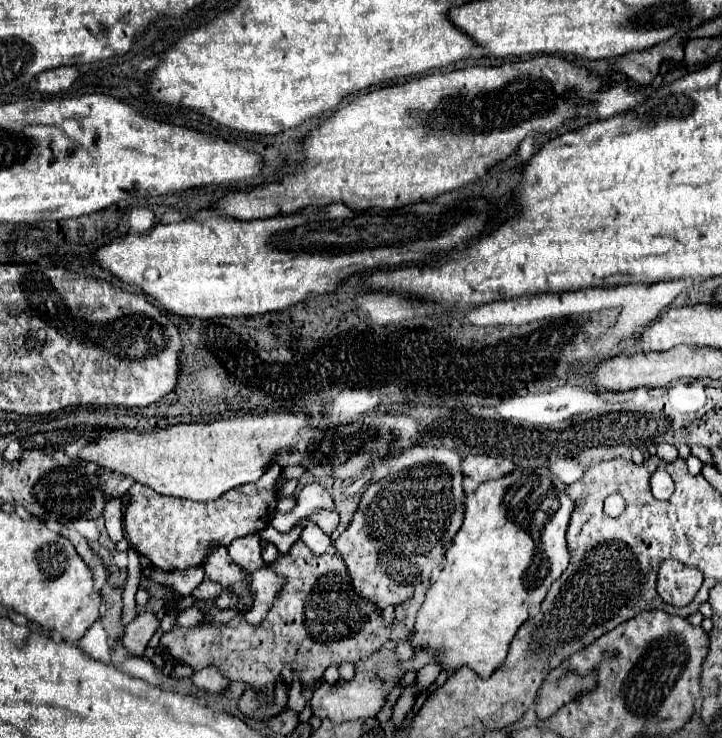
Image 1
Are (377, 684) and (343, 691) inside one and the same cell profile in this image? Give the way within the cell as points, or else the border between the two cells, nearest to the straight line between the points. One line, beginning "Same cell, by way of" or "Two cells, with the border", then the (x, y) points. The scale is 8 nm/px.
Same cell, by way of (360, 691)

